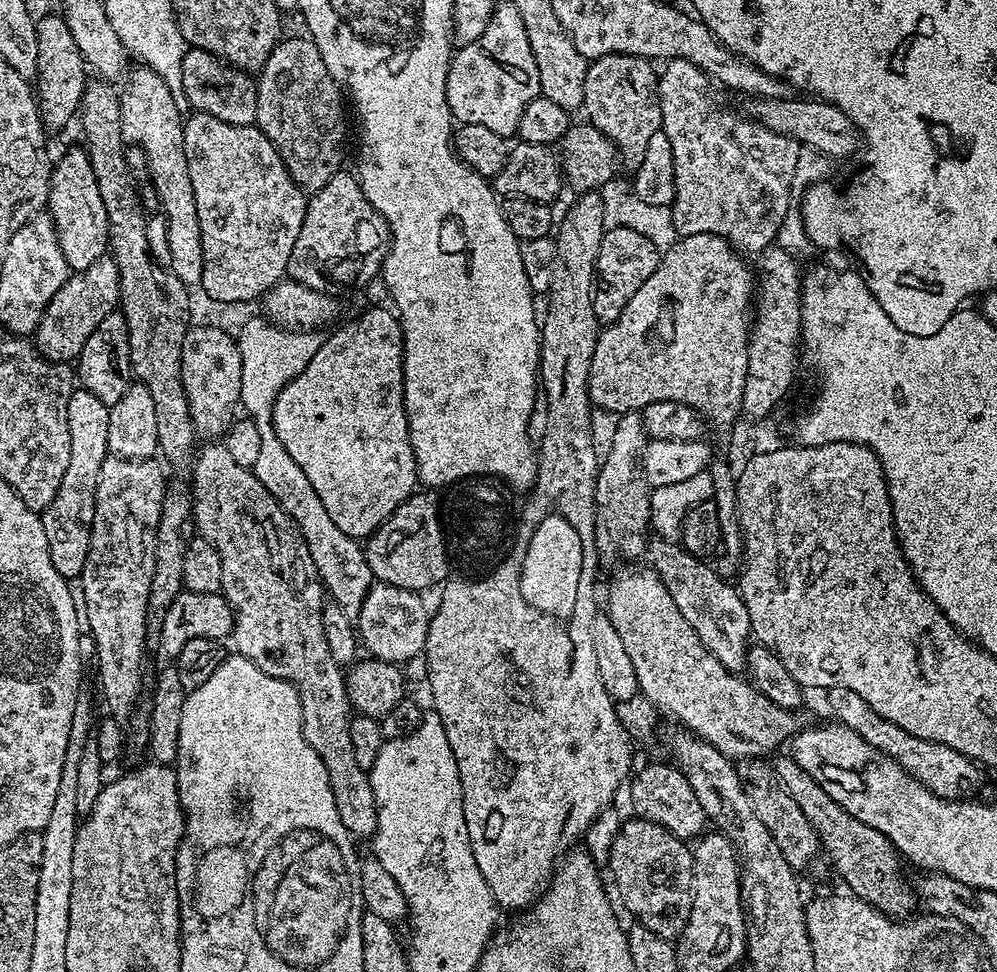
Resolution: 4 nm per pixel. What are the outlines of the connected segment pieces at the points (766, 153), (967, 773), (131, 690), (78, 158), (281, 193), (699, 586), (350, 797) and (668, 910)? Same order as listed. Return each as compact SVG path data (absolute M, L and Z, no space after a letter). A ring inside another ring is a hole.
M669 60L659 69L656 93L660 99L660 127L666 134L666 138L670 138L670 150L674 154L674 186L676 187L676 193L674 194L674 202L670 206L672 224L677 228L677 233L680 236L714 234L715 236L720 236L723 240L727 240L741 254L749 254L748 252L757 254L764 247L771 245L775 241L778 230L790 210L791 204L788 203L794 199L792 183L794 182L794 170L798 170L798 154L800 153L801 145L788 136L783 136L774 130L768 129L755 118L747 120L746 117L739 116L738 113L731 112L728 108L719 108L708 97L708 87L710 87L710 81L704 75L703 70L685 60Z
M829 688L826 696L828 696L828 708L836 715L833 717L839 723L854 730L854 734L870 742L870 746L874 746L884 756L894 758L894 762L898 762L902 770L906 770L918 782L922 782L922 786L926 786L926 790L930 790L935 796L941 796L944 800L959 800L979 793L976 791L980 788L981 769L967 756L958 754L958 750L950 750L950 746L945 744L930 742L926 738L914 738L914 734L906 734L902 726L894 726L894 722L886 722L882 714L870 710L866 698L854 694L854 690Z
M109 458L102 462L102 470L96 487L96 509L92 519L92 533L86 566L80 571L78 583L84 587L82 616L86 628L92 631L96 643L96 668L100 671L100 692L110 716L124 722L133 715L140 696L140 683L144 680L144 651L150 647L148 639L148 603L154 582L156 565L156 527L162 514L162 502L166 495L164 472L155 459L121 460Z
M83 147L70 149L60 161L53 163L46 212L56 227L62 258L66 258L73 273L94 266L109 251L106 202L98 194L98 178L94 178L92 163Z
M193 111L184 122L184 149L186 150L186 166L190 170L190 186L194 186L194 202L198 210L198 222L200 223L200 233L202 234L202 278L199 287L204 288L204 292L212 300L217 300L220 304L244 304L247 300L259 301L265 292L268 292L281 280L285 279L290 262L290 250L294 250L294 242L298 242L298 230L302 230L302 218L306 218L308 200L303 188L298 187L294 178L286 170L278 150L266 138L266 134L255 124L246 126L234 126L230 122L222 122L222 118L214 118L205 112Z
M653 539L646 549L646 556L652 559L649 560L650 566L659 574L666 590L670 590L670 598L674 598L674 606L678 606L682 618L694 626L694 634L698 634L702 646L706 646L726 670L739 673L745 667L753 639L750 614L739 591L733 585L731 588L727 584L729 581L711 563L699 556L691 556L679 543Z
M212 442L209 444L212 445L201 450L200 457L197 458L196 465L192 468L192 488L190 487L192 518L195 531L203 539L210 541L214 546L214 550L218 550L218 558L222 558L222 582L220 586L224 599L231 605L234 613L234 627L230 637L231 643L236 643L235 651L239 655L246 657L248 660L253 660L266 674L277 676L279 680L290 680L295 684L296 693L302 706L302 730L304 731L304 737L310 746L310 750L314 750L314 754L318 754L318 758L322 758L322 766L326 766L326 774L330 778L330 790L334 790L334 806L338 806L338 814L342 818L342 826L346 826L348 833L357 841L371 841L372 837L376 834L376 823L378 822L376 799L374 798L374 790L370 786L368 772L362 766L358 766L358 758L354 758L354 742L350 742L350 726L352 725L354 709L352 703L348 701L348 695L346 694L346 686L344 685L345 673L342 671L341 665L336 664L334 658L330 658L330 646L326 646L326 630L322 630L322 610L326 603L326 589L319 576L319 570L314 566L314 558L310 558L310 550L306 546L302 534L296 529L296 523L285 514L280 503L270 494L270 490L266 490L266 486L262 486L262 482L258 482L256 473L250 468L238 466L238 462L234 462L234 457L230 455L230 450L226 450L223 443Z
M631 819L621 823L614 846L606 852L612 880L635 923L646 926L646 930L654 930L663 940L675 941L683 934L692 909L692 848L654 822Z

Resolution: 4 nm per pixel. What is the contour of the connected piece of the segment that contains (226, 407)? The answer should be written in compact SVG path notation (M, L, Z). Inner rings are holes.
M193 323L182 338L182 362L180 365L182 366L182 386L186 390L186 398L190 406L193 433L197 437L223 437L234 423L242 390L242 354L236 345L236 336L233 333L223 332L222 329L215 328L212 324Z

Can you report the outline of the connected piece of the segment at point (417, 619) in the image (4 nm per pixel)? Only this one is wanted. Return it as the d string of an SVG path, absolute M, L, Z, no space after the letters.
M373 583L362 602L361 612L354 620L358 640L369 657L384 660L388 664L404 666L407 660L419 657L428 637L430 608L424 605L425 597L398 586Z

